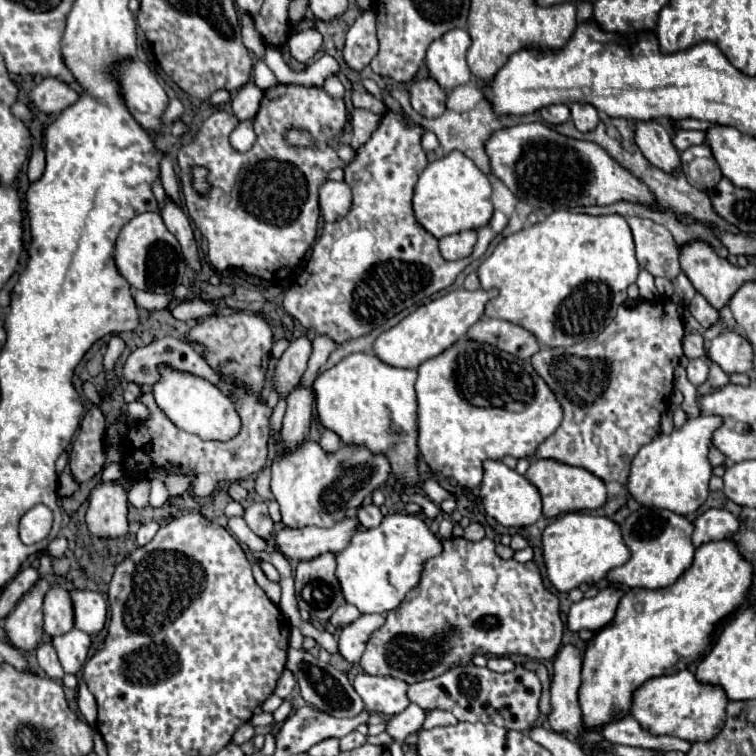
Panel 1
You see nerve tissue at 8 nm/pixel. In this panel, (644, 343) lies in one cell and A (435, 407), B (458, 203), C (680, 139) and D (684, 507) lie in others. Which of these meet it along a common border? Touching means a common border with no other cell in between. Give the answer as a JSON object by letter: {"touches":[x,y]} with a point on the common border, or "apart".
{"A":{"touches":[557,401]},"B":"apart","C":"apart","D":{"touches":[635,454]}}

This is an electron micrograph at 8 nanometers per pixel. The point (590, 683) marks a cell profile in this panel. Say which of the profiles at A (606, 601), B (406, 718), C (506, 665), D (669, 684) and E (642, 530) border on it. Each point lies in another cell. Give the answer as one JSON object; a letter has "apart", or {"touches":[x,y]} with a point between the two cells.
{"A":{"touches":[614,614]},"B":"apart","C":"apart","D":{"touches":[654,677]},"E":{"touches":[669,584]}}

